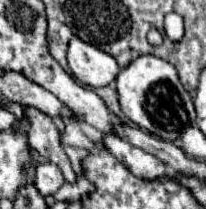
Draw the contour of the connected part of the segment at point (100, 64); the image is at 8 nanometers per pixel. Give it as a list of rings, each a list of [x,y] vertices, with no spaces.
[[[77,37],[69,41],[67,59],[75,79],[79,79],[83,85],[89,85],[93,89],[113,83],[121,71],[111,55],[99,51],[93,45],[83,43]]]

